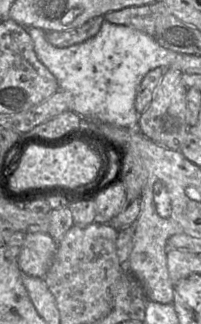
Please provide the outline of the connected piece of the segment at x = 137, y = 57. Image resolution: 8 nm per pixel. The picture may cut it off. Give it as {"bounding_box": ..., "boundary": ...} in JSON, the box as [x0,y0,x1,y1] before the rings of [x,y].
{"bounding_box":[25,20,179,129],"boundary":[[[106,20],[94,37],[69,47],[52,45],[41,28],[25,28],[40,62],[55,76],[59,88],[72,95],[72,111],[88,120],[129,129],[138,129],[135,98],[144,76],[157,67],[170,67],[179,55],[162,47],[151,35]]]}

